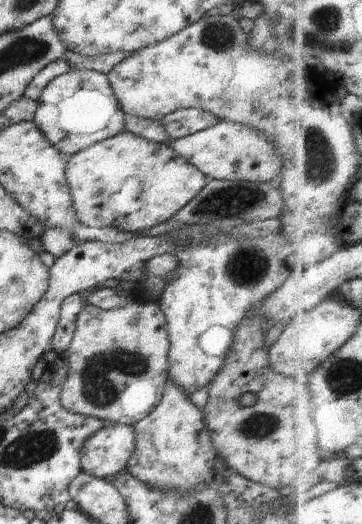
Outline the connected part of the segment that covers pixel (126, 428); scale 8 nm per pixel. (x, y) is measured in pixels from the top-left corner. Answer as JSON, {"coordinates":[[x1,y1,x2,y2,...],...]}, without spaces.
{"coordinates":[[108,425,91,434,83,444,80,455,80,468,85,473,104,479,125,470,127,460,135,451,135,432,130,425]]}

